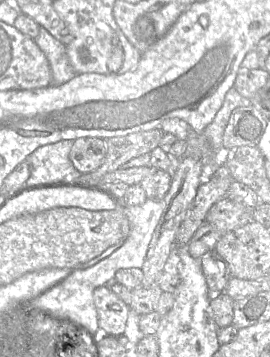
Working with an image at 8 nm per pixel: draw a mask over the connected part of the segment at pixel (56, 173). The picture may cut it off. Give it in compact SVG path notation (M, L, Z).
M62 140L37 148L26 161L31 167L31 174L25 184L75 184L79 173L73 166L69 153L72 140Z

